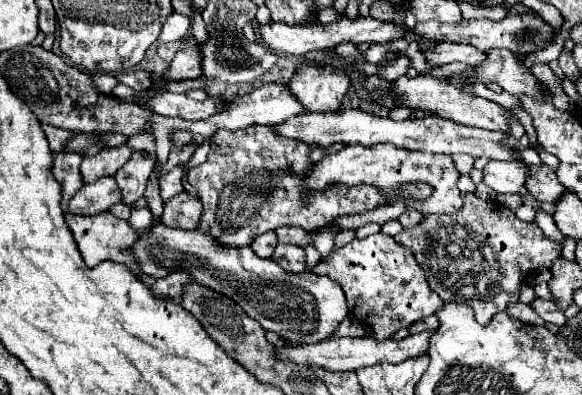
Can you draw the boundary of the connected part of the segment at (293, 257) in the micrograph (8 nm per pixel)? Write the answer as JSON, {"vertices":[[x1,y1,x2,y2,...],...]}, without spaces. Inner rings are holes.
{"vertices":[[278,245,272,259,284,267,286,271,296,271,296,267,304,267,304,249,298,245]]}

